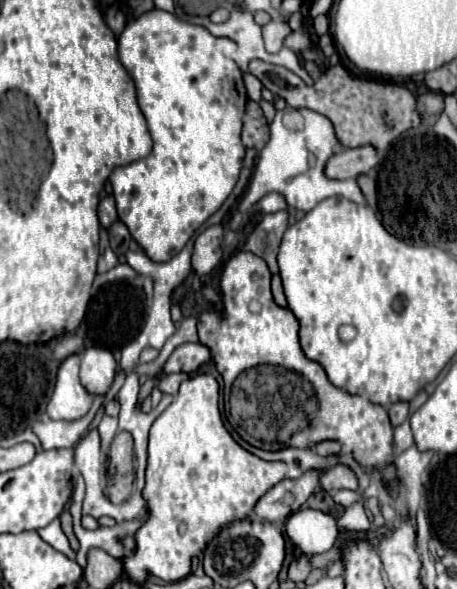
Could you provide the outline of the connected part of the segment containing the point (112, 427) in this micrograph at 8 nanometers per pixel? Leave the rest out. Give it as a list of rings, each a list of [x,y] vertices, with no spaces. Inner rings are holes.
[[[103,415],[101,423],[99,423],[99,433],[101,433],[101,451],[105,455],[109,452],[109,441],[113,439],[113,435],[118,428],[118,419],[116,417],[110,417],[109,415]]]

